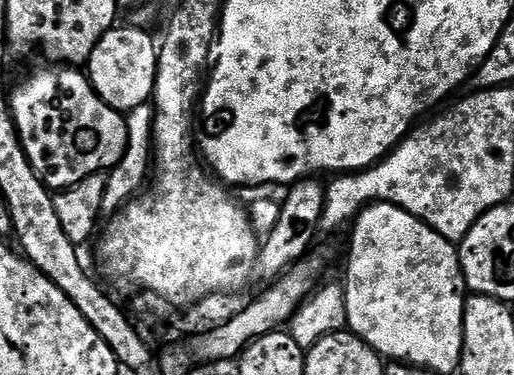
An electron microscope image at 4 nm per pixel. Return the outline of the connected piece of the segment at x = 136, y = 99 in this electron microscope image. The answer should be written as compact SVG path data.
M115 26L96 44L91 58L85 65L93 89L112 109L128 114L136 106L148 103L152 99L154 84L158 72L158 45L145 31L130 26Z

